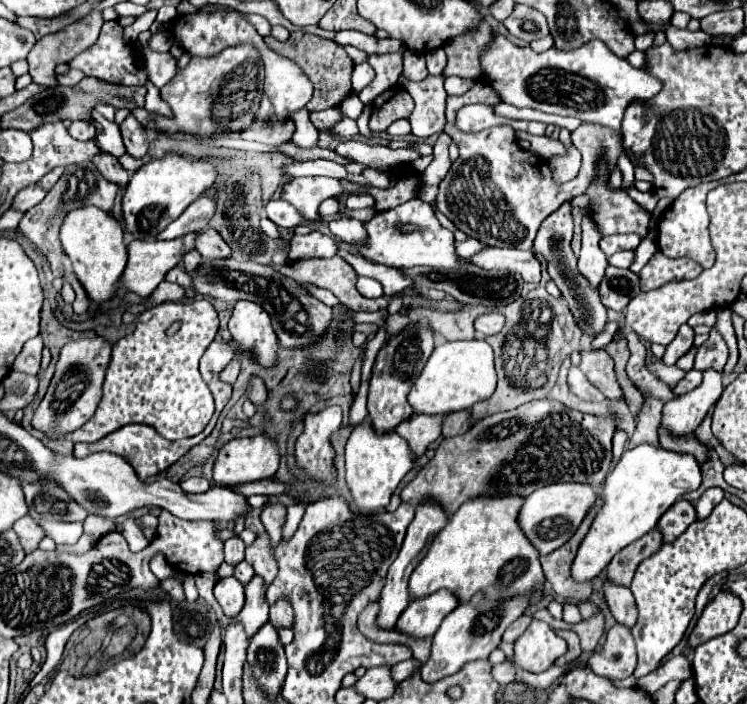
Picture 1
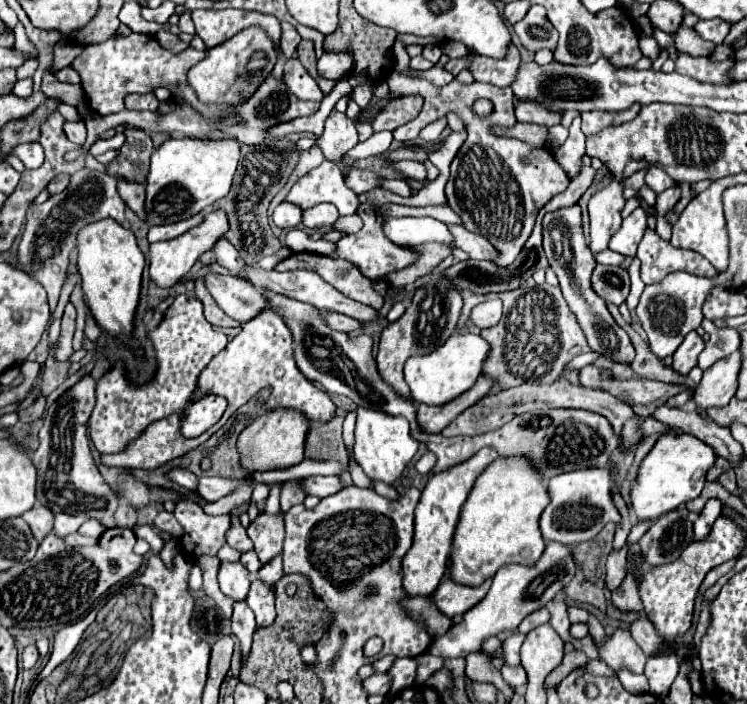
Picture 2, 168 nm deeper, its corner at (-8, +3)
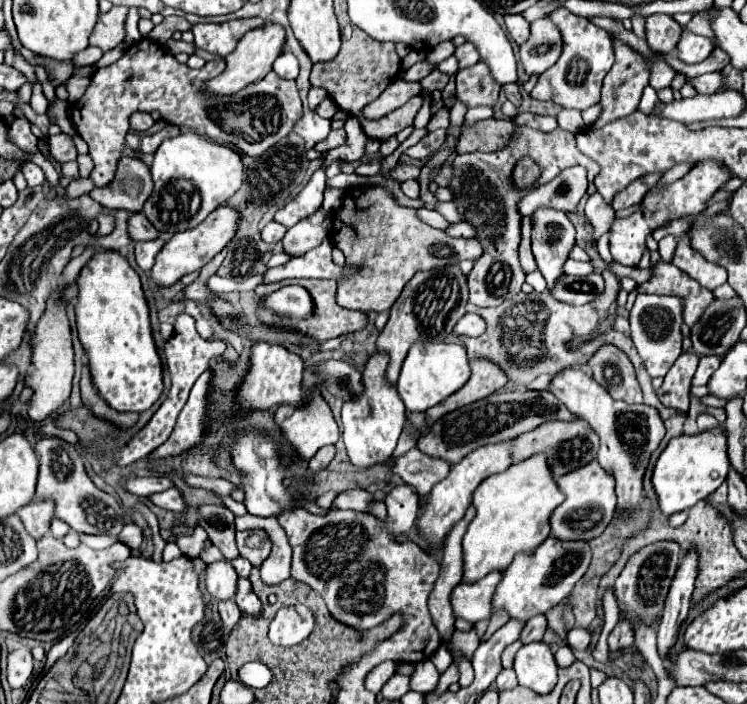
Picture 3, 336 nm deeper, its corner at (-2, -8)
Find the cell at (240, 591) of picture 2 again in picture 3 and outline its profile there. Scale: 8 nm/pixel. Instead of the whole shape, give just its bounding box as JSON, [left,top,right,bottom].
[204,561,238,601]

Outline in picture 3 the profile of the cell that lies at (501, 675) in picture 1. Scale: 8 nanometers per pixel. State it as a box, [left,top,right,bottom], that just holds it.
[502,641,522,669]

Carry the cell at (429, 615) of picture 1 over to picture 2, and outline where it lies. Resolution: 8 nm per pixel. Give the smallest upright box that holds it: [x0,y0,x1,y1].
[430,580,490,618]

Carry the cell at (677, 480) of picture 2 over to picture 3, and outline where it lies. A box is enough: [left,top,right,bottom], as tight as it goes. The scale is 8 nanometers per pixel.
[652,427,730,515]

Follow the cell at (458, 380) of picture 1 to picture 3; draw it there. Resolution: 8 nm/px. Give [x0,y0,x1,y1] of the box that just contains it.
[398,343,470,411]

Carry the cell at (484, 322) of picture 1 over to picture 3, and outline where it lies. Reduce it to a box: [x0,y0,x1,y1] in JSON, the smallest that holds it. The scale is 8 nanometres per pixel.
[454,313,486,337]

